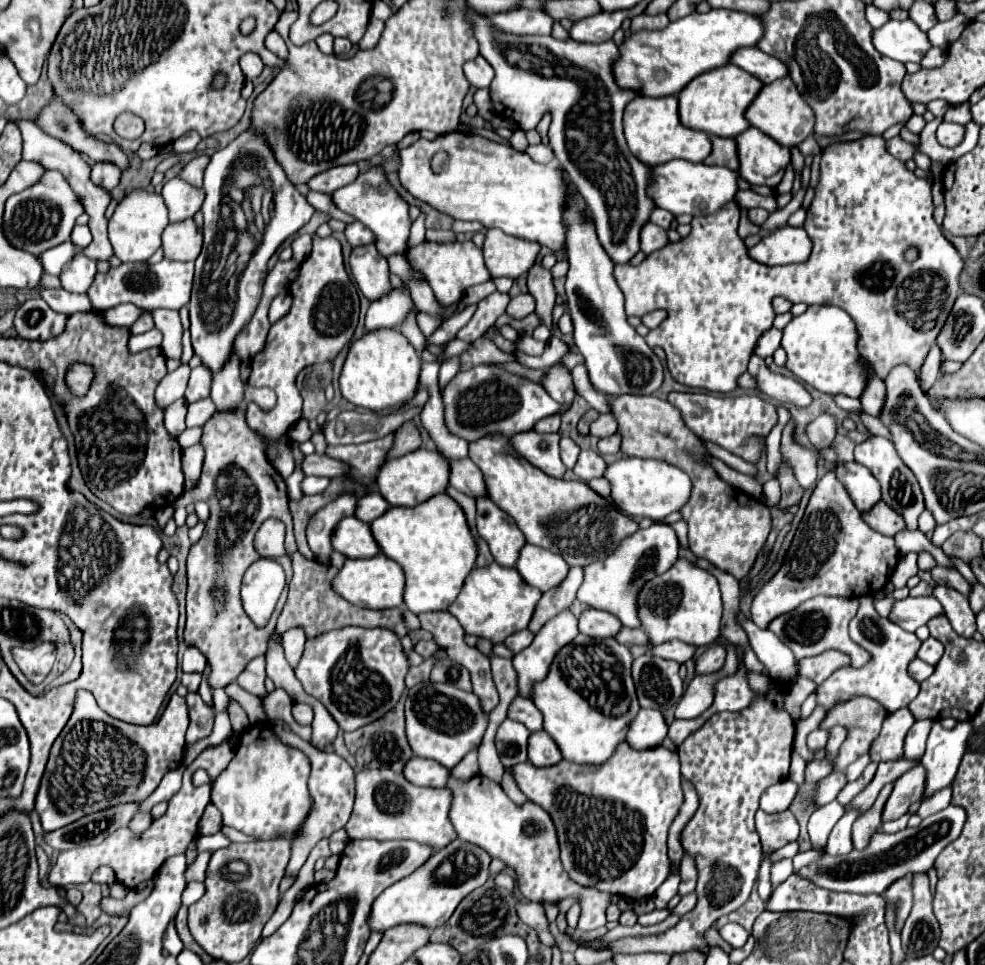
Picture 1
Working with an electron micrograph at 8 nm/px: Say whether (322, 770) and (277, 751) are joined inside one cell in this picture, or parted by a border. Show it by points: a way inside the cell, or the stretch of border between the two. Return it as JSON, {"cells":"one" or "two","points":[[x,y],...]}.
{"cells":"two","points":[[269,722],[277,736],[280,736],[280,739],[285,744],[300,748],[311,761],[312,770],[308,787],[310,795],[314,800],[312,809]]}

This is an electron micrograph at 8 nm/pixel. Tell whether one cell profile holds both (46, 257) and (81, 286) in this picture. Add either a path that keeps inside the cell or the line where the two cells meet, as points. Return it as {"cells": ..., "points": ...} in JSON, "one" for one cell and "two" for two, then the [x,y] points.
{"cells":"two","points":[[58,277],[69,266],[69,262],[81,252]]}

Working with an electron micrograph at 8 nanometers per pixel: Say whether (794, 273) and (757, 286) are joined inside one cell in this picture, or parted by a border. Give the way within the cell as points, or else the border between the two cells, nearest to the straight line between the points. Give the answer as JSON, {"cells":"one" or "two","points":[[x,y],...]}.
{"cells":"one","points":[[776,285]]}

